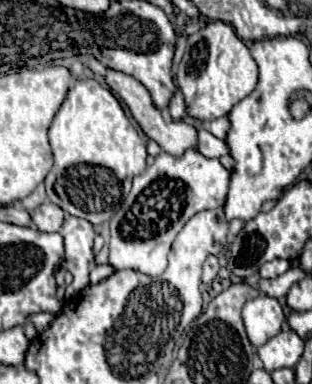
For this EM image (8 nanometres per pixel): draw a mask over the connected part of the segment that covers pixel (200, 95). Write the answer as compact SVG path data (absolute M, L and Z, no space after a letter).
M209 22L203 30L187 38L185 56L177 66L175 80L185 96L187 114L209 122L227 116L237 102L251 94L257 82L257 64L229 24Z

